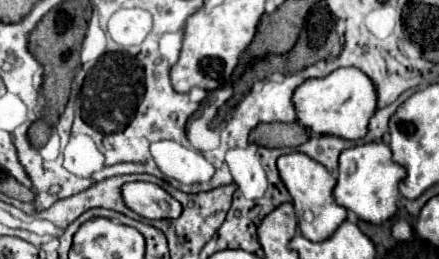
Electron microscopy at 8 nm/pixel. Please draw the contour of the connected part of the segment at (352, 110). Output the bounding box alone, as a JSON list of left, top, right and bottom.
[294,68,378,140]

